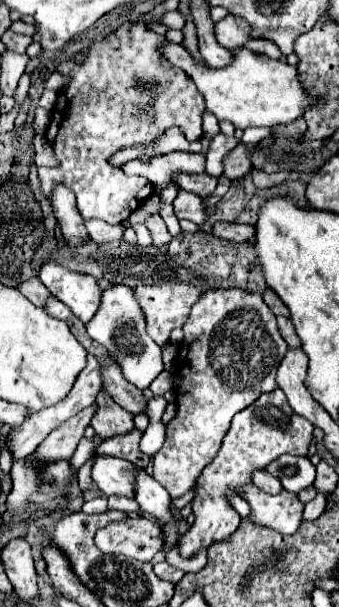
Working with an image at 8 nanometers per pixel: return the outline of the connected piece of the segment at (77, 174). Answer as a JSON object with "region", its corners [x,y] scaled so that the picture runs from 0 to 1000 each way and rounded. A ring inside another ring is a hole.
{"region":[[[422,38],[410,41],[357,41],[345,51],[357,64],[357,81],[339,84],[304,68],[280,68],[268,74],[268,84],[257,91],[257,100],[245,107],[215,104],[215,97],[180,104],[168,110],[174,120],[198,124],[209,133],[174,150],[168,170],[150,183],[150,206],[133,219],[139,232],[162,245],[162,255],[174,262],[174,275],[115,275],[115,298],[121,298],[121,315],[133,328],[145,331],[145,321],[162,308],[162,301],[180,301],[204,308],[221,325],[227,325],[227,344],[245,354],[245,361],[304,361],[322,371],[345,371],[363,361],[375,361],[404,341],[410,331],[428,331],[451,318],[451,305],[428,292],[375,292],[351,275],[327,275],[316,262],[386,239],[422,239],[422,236],[451,236],[487,213],[522,206],[540,222],[558,232],[593,229],[599,209],[593,209],[593,189],[605,183],[605,163],[593,163],[593,153],[581,150],[575,137],[522,110],[481,114],[469,100],[481,91],[463,84],[463,71],[481,68],[487,61],[440,51]]]}

